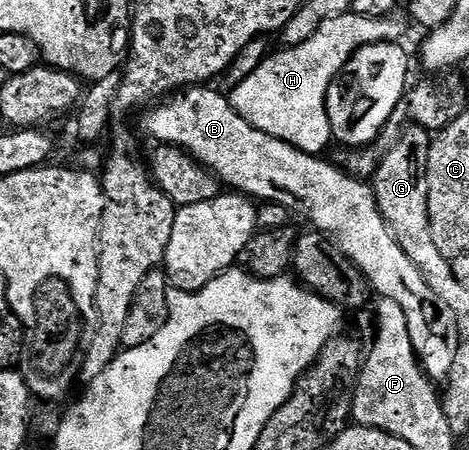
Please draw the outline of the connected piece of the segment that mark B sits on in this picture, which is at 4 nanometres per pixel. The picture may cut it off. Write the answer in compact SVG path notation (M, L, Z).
M192 86L180 91L148 107L148 112L139 120L139 128L159 144L184 148L226 187L228 184L231 187L228 189L255 202L280 204L292 213L299 215L300 212L314 231L335 241L335 245L363 271L363 277L378 295L380 292L383 300L392 300L401 306L416 353L424 354L430 348L441 347L440 305L433 290L429 290L429 282L425 282L421 270L413 266L409 254L401 250L391 227L379 212L372 185L351 175L338 163L323 160L327 158L322 155L303 152L289 142L257 130L241 118L230 99L219 92L214 92L211 86Z

